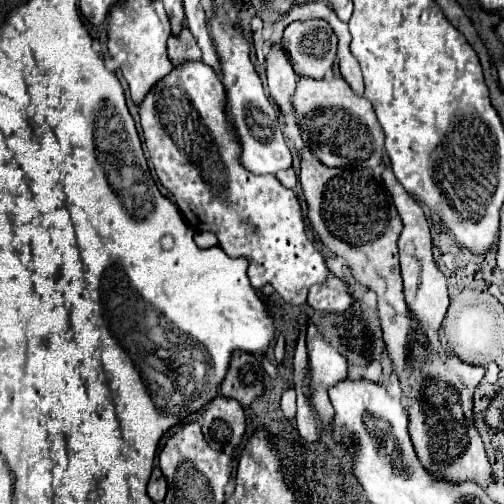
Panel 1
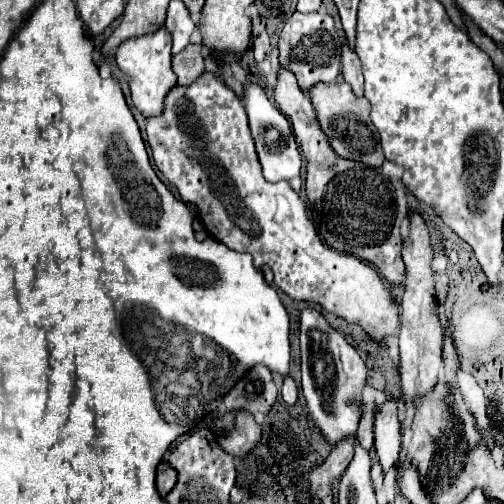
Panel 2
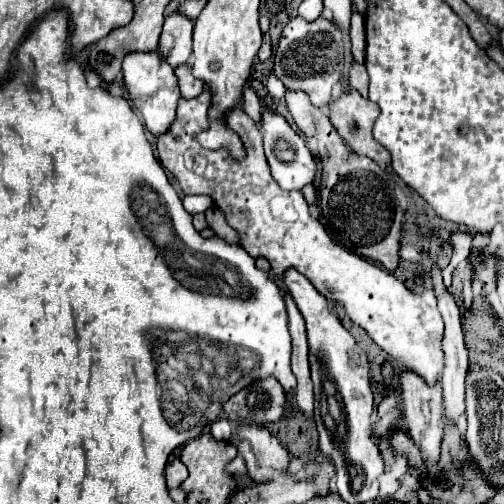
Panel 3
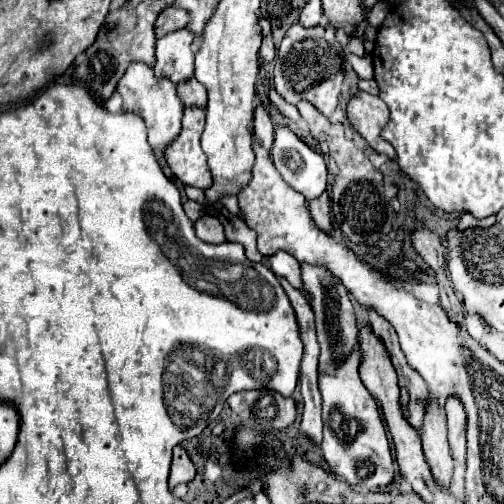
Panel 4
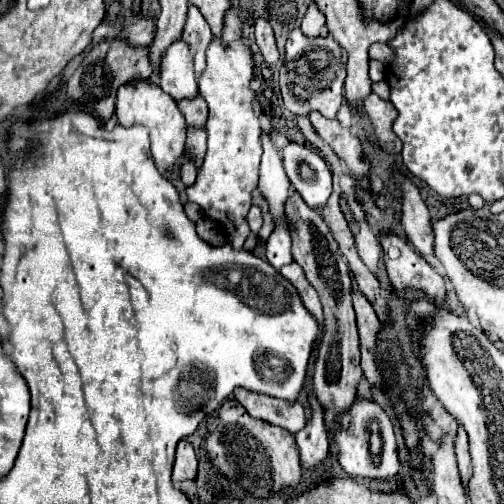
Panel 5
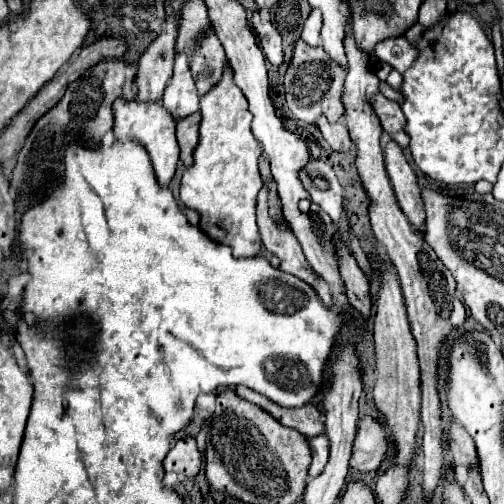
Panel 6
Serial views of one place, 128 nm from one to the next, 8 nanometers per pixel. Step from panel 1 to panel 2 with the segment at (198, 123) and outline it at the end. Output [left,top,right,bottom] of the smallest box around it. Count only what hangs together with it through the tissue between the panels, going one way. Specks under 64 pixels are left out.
[146,72,400,340]

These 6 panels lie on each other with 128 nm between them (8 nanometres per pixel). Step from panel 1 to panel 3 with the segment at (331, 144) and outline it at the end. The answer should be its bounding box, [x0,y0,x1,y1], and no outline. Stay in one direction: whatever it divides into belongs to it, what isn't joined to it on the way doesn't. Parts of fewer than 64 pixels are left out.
[328,88,390,164]

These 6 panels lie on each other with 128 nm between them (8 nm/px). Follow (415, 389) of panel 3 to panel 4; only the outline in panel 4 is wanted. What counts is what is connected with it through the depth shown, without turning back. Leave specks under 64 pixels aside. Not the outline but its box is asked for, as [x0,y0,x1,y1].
[418,396,452,488]

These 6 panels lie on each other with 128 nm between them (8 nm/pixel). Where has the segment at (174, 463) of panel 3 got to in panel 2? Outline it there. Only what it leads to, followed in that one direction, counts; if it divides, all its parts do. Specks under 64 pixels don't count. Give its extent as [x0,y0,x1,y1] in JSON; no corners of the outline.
[156,462,176,498]

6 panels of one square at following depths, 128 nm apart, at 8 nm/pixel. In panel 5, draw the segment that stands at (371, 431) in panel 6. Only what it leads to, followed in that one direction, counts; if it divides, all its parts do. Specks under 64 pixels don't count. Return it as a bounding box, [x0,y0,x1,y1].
[334,394,400,480]

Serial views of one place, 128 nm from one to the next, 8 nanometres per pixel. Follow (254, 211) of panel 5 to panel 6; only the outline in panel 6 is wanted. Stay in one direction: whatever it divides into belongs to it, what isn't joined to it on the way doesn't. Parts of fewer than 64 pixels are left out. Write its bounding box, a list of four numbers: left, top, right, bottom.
[256,186,332,306]

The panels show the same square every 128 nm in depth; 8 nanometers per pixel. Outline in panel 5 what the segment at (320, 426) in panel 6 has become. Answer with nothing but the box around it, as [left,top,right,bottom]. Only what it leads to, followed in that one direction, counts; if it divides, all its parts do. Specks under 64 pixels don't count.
[234,388,306,434]

